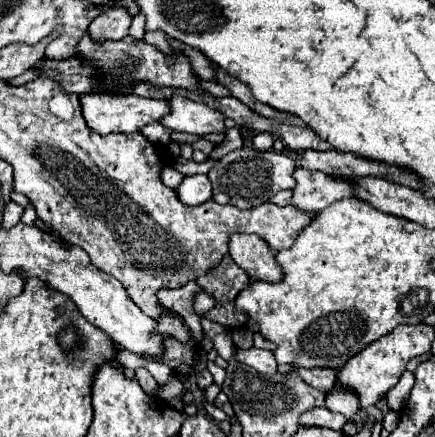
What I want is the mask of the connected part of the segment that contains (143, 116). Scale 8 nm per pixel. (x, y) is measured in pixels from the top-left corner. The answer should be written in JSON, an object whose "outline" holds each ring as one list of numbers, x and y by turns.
{"outline":[[84,94,80,98,80,102,82,102,82,114,86,118,86,124,92,130,96,130,98,134,110,134,110,132,132,134,132,132,138,132,152,122,160,122,170,112,168,100,152,100,152,98,136,96,136,94,124,94,124,96]]}

